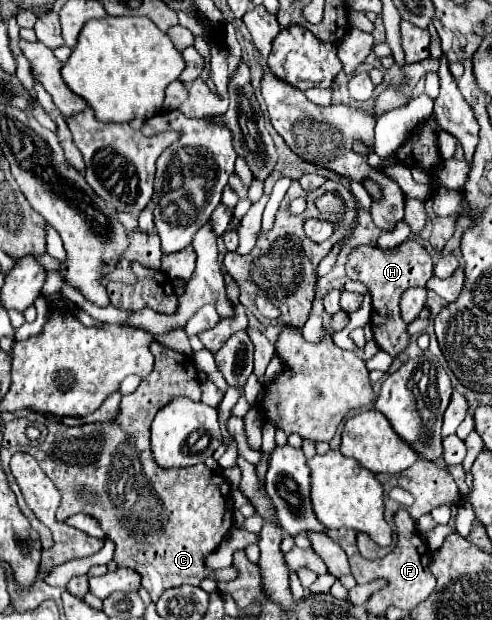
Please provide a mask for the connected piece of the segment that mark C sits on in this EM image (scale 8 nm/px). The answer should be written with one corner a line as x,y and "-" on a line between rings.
152,343
150,351
154,355
154,371
148,373
134,393
122,397
120,417
112,421
112,425
82,425
82,427
66,427
62,423
48,421
40,413
32,411
18,411
16,415
28,417
32,421
40,421
48,429
48,437
40,447
28,449
28,453
38,459
44,473
52,479
56,489
62,495
60,507
56,517
64,521
74,513
88,513
98,519
100,527
104,529
106,537
116,543
114,561
118,567
136,569
142,575
142,587
150,593
152,601
156,603
160,593
170,587
178,585
200,585
202,579
214,581
232,581
238,575
234,565
224,569
210,569
204,559
214,553
232,527
232,503
230,503
230,487
226,479
210,471
206,465
194,467
178,467
178,469
164,469
160,467
150,447
150,427
154,415
160,407
164,407
174,397
190,397
200,401
200,385
198,385
198,371
192,357
168,349
160,343

